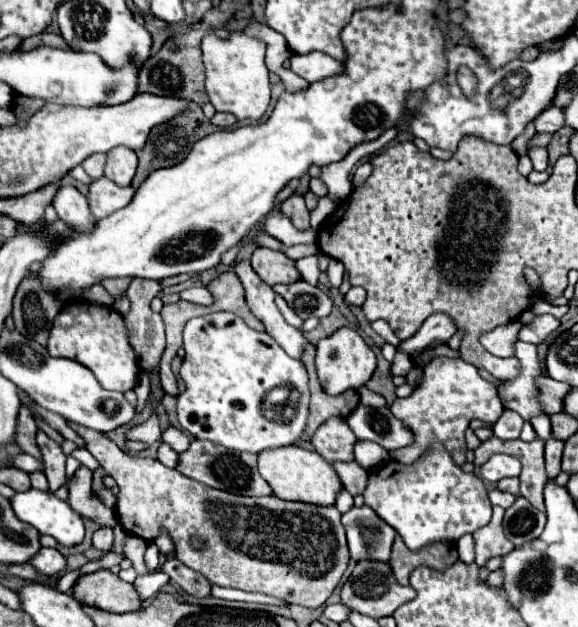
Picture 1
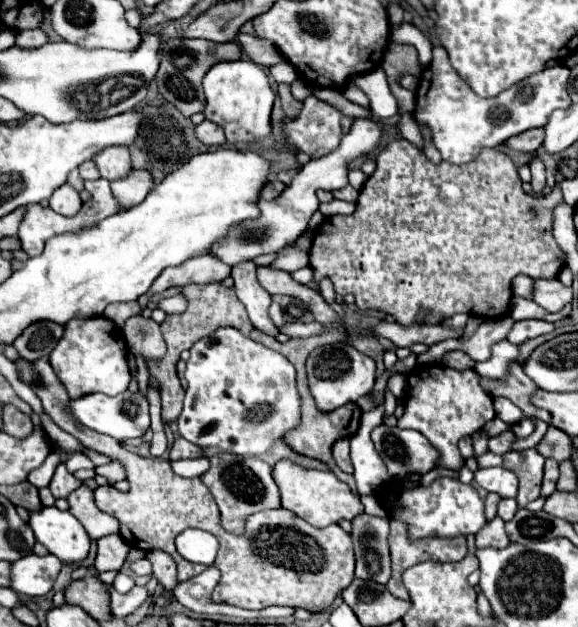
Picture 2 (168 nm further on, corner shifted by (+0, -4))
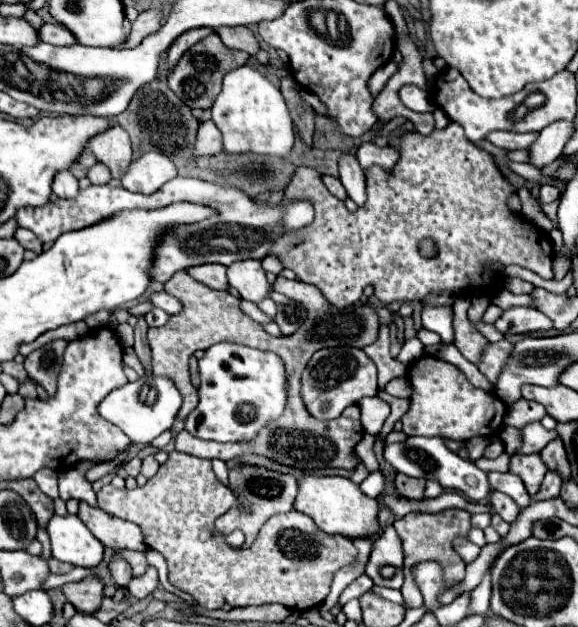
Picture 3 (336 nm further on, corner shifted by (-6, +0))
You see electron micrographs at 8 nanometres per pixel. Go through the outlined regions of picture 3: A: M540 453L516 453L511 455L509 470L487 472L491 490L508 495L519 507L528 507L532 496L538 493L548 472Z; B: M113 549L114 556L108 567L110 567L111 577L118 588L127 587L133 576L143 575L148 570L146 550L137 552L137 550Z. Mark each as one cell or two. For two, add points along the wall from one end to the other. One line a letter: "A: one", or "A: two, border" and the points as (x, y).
A: two, border (508, 470), (520, 479), (530, 498)
B: two, border (121, 550), (118, 554), (127, 562), (133, 575)

